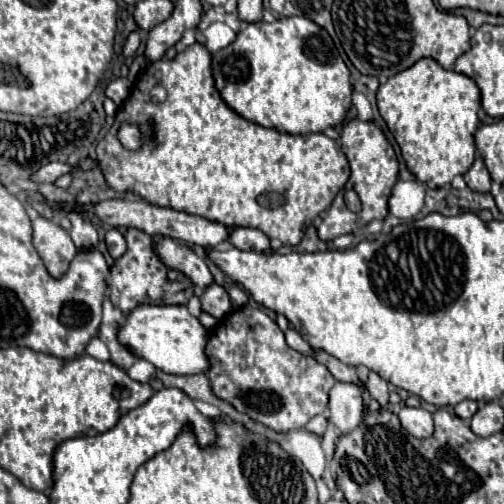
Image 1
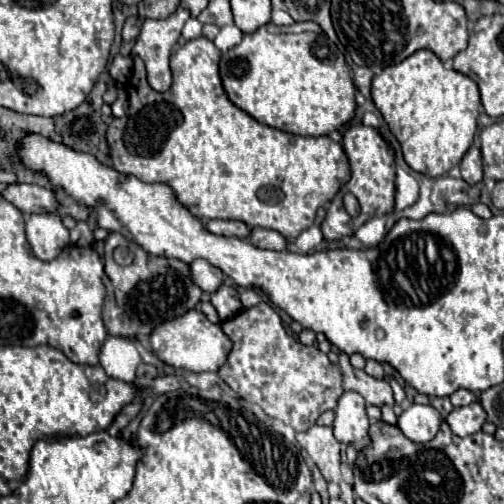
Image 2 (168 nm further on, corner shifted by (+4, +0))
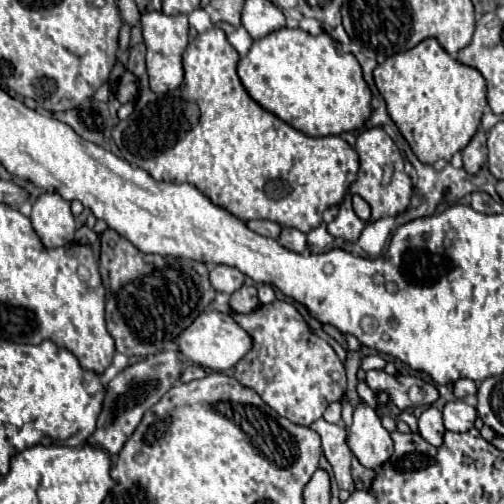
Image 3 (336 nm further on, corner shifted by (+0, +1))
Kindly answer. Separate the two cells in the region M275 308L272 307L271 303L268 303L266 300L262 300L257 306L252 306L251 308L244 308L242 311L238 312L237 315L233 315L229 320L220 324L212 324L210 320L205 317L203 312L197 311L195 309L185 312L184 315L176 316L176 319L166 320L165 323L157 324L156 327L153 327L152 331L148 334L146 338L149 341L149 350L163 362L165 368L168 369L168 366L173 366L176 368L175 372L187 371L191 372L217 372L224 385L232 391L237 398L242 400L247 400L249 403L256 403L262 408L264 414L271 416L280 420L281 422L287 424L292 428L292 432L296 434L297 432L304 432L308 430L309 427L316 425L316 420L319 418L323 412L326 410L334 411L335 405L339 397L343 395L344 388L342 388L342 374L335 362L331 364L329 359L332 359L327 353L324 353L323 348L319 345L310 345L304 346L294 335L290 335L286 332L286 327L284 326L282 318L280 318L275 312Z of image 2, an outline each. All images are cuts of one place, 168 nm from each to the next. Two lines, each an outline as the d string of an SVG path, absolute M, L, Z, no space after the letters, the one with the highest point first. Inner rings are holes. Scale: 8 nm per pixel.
M262 300L220 323L232 347L217 374L237 398L256 403L264 414L287 424L296 434L316 425L317 418L326 410L334 411L344 391L342 374L339 365L329 362L332 358L321 346L304 346L286 332L275 311L271 303Z
M195 309L176 316L176 319L166 320L157 324L146 338L149 350L163 362L165 368L173 366L175 372L217 372L227 361L232 344L224 334L220 324L212 324L203 312Z

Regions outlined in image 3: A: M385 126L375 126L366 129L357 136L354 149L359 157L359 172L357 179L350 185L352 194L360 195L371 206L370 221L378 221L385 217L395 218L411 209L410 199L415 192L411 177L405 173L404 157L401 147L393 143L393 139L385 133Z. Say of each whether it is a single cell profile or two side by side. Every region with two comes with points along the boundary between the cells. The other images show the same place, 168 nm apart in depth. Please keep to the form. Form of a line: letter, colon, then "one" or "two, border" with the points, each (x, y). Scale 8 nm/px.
A: one

